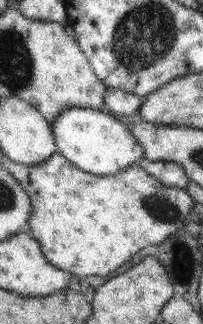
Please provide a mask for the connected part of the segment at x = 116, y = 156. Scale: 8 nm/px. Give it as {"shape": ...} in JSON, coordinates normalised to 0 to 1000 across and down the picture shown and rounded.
{"shape":[[[345,330],[296,343],[251,383],[281,469],[399,528],[493,543],[542,543],[680,506],[709,485],[709,460],[665,435],[626,386],[547,349],[517,352],[458,333]]]}

